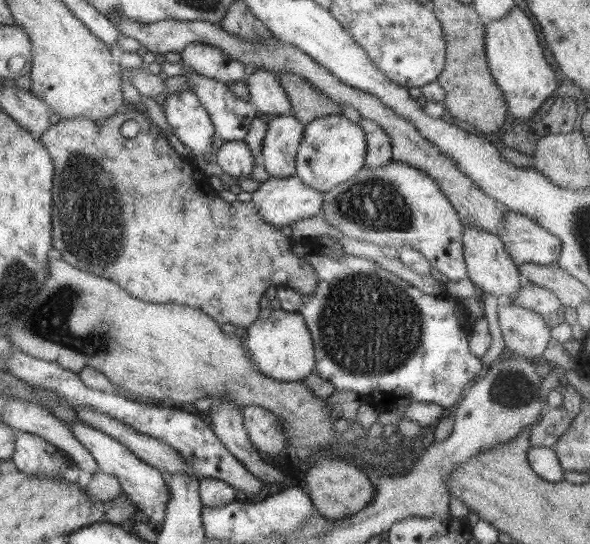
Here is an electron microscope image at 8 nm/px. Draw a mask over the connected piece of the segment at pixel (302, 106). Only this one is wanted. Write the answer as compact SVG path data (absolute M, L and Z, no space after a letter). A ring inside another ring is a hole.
M262 66L247 68L247 74L256 69L272 73L280 85L282 85L286 97L290 103L290 115L297 120L311 122L313 119L328 115L342 115L342 106L330 101L329 98L318 92L311 83L304 78L288 74L288 72L276 72L276 70L264 69Z

